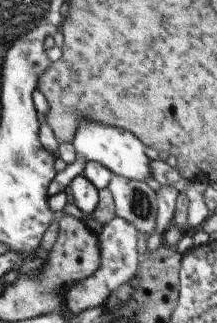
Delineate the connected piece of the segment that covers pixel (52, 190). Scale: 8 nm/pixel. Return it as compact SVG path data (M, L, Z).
M80 120L76 130L74 130L74 138L72 138L71 144L74 148L74 154L76 154L76 160L72 164L66 165L65 169L56 173L54 178L50 180L47 188L48 196L54 196L54 194L62 192L76 174L82 174L84 165L88 161L102 164L113 175L127 179L142 182L147 178L152 178L150 159L144 153L144 144L136 139L134 135L121 128L96 124L96 122L90 122L90 120Z

